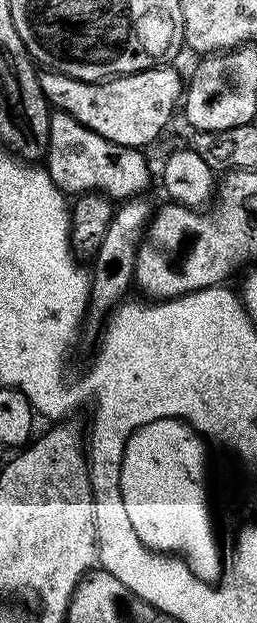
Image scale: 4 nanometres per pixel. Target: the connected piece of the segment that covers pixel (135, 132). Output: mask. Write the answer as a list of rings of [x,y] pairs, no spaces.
[[[170,65],[153,67],[131,75],[118,75],[114,79],[103,79],[96,83],[48,70],[43,70],[38,80],[53,110],[68,113],[68,117],[80,125],[92,129],[92,133],[100,133],[100,137],[116,145],[139,149],[146,149],[169,125],[184,95],[184,79]]]

